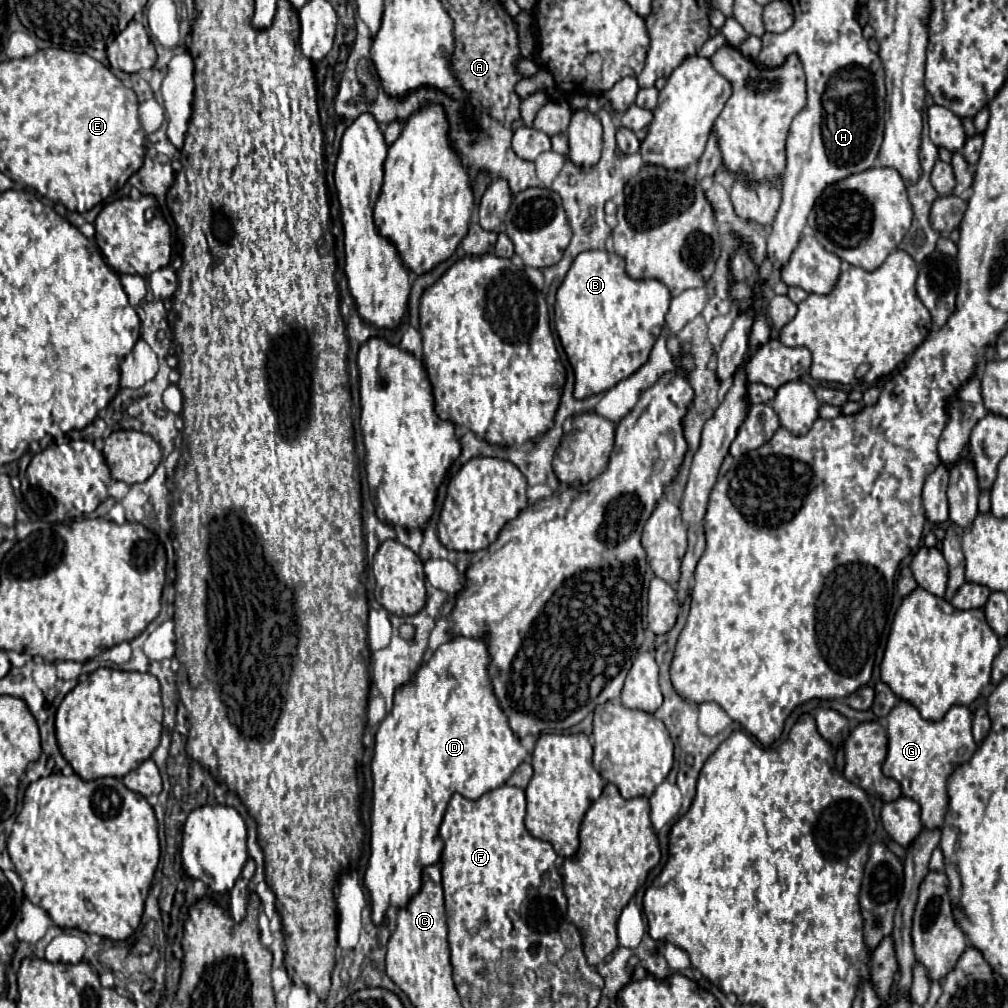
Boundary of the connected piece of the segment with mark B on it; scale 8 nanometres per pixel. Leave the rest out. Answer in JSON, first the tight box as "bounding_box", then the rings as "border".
{"bounding_box":[555,250,669,400],"border":[[[589,250],[581,252],[581,256],[575,258],[557,290],[555,302],[555,328],[561,346],[569,356],[569,364],[575,372],[575,398],[583,400],[607,392],[617,382],[635,374],[647,362],[649,352],[665,324],[669,300],[669,288],[665,288],[665,284],[661,284],[659,280],[631,280],[625,274],[625,262],[619,254],[609,254],[605,250]]]}

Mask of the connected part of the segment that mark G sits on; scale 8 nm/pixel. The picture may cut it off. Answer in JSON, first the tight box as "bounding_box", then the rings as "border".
{"bounding_box":[883,700,977,828],"border":[[[899,700],[897,706],[887,714],[885,726],[889,736],[889,752],[883,762],[883,774],[895,778],[903,794],[919,802],[925,828],[941,828],[949,804],[947,778],[959,764],[963,764],[963,758],[971,758],[977,750],[971,734],[969,708],[951,706],[941,720],[925,720],[911,702]]]}

